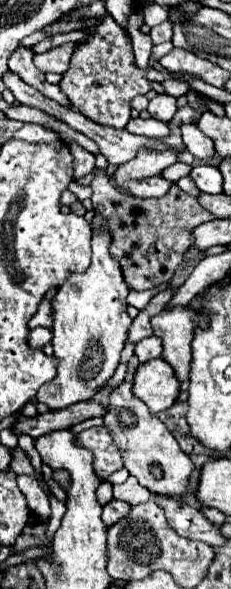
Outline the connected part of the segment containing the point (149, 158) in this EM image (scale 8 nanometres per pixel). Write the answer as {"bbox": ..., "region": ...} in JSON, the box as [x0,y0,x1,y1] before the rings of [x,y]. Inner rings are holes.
{"bbox":[114,105,194,193],"region":[[[190,105],[178,109],[178,113],[174,115],[174,119],[170,121],[170,129],[172,135],[164,137],[162,141],[170,147],[168,151],[140,151],[132,161],[124,163],[118,167],[116,175],[114,175],[114,183],[120,189],[120,193],[126,193],[122,189],[124,181],[132,181],[132,179],[146,179],[152,175],[160,175],[168,165],[176,163],[176,157],[186,149],[180,137],[180,123],[192,123],[194,117],[194,109]]]}

